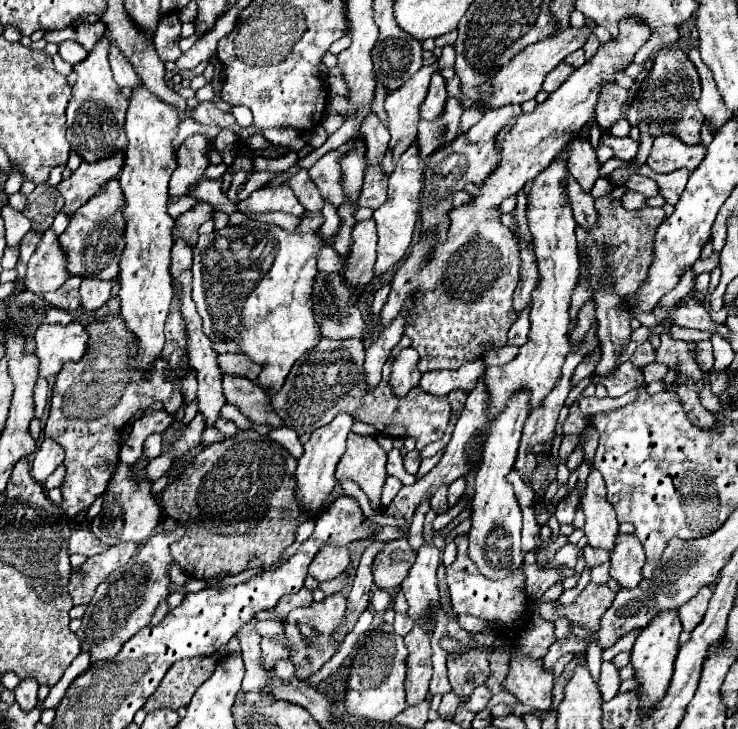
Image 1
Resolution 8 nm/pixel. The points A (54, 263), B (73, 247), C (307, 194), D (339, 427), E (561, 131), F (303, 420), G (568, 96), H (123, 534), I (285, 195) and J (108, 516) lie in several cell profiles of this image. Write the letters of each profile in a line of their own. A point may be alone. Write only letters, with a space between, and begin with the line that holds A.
A
B
C
D
E G
F
H J
I

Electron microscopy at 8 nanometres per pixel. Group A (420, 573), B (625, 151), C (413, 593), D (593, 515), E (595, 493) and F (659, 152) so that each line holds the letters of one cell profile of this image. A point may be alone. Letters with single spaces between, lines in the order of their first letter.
A C
B
D E
F

